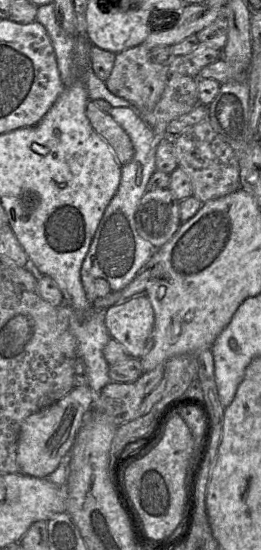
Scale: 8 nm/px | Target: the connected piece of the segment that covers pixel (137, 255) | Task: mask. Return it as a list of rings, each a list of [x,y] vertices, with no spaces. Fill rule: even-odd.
[[[89,69],[86,89],[90,100],[104,99],[111,106],[110,115],[128,134],[133,147],[132,160],[122,166],[119,187],[107,205],[100,220],[89,250],[81,266],[81,282],[87,298],[93,302],[97,297],[94,281],[103,278],[108,281],[112,291],[124,289],[140,270],[146,265],[156,251],[153,245],[138,234],[135,223],[135,212],[143,195],[147,192],[147,185],[156,169],[156,150],[159,137],[144,122],[131,104],[114,95],[92,70]]]

